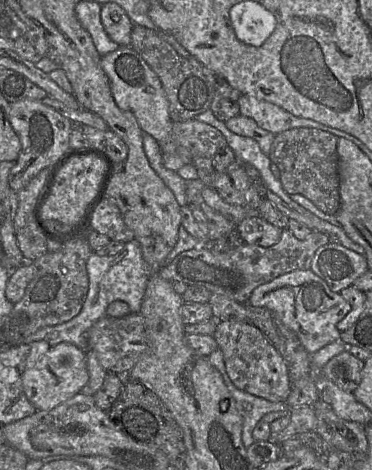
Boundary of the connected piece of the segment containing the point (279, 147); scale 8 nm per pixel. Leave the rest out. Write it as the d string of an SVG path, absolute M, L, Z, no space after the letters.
M299 127L275 135L269 158L278 167L280 182L289 194L300 194L321 211L335 215L340 207L337 142L339 137L316 128Z

